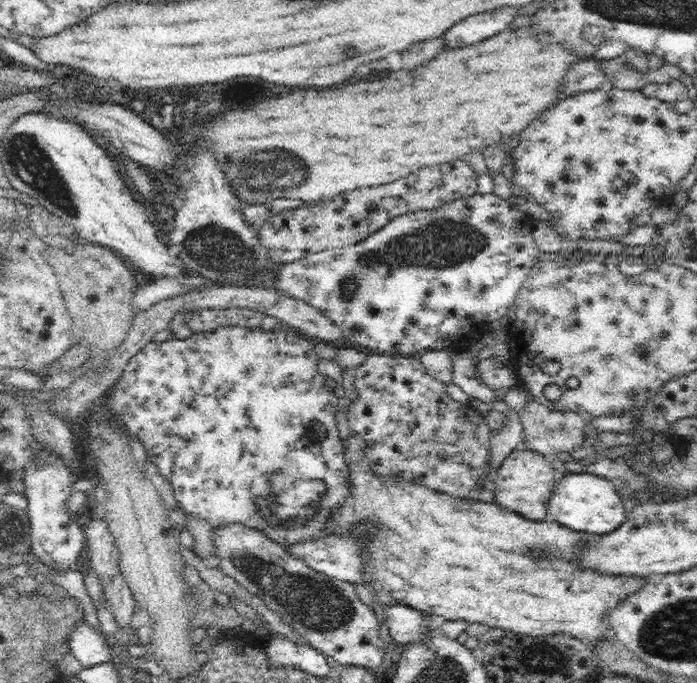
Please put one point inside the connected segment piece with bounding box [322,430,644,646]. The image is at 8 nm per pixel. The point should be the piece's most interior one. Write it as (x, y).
(462, 559)

